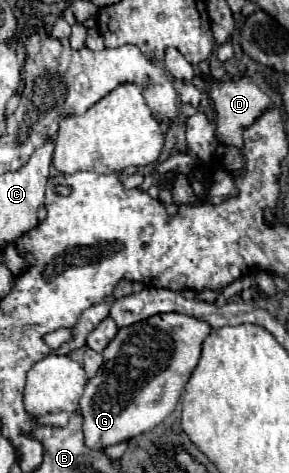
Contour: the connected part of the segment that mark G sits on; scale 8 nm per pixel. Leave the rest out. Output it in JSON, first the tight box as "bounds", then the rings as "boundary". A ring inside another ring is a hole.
{"bounds":[80,313,212,449],"boundary":[[[158,313],[148,317],[146,321],[122,327],[116,337],[104,349],[104,365],[98,369],[96,377],[88,379],[84,395],[80,399],[80,413],[82,413],[82,429],[84,429],[84,443],[90,449],[104,449],[108,445],[116,445],[128,441],[140,433],[154,429],[162,423],[178,405],[182,389],[190,379],[194,367],[200,359],[202,341],[210,335],[212,327],[204,321],[198,321],[190,315],[180,313]]]}

